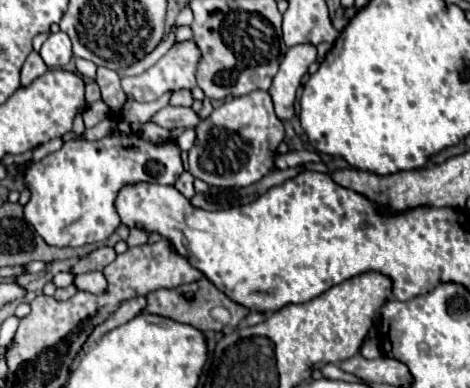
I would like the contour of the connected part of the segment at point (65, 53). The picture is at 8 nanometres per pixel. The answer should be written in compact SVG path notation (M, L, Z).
M66 32L50 34L39 53L48 68L60 68L68 64L68 60L72 58L72 44L68 40L68 34Z

